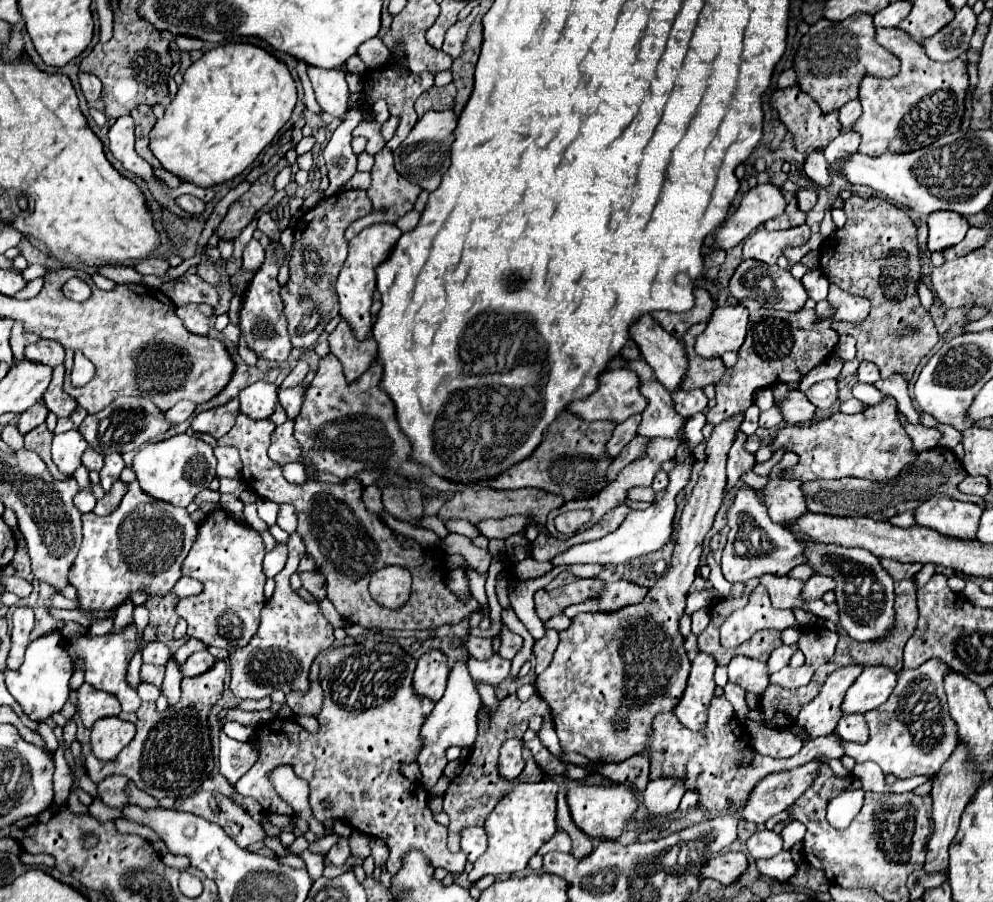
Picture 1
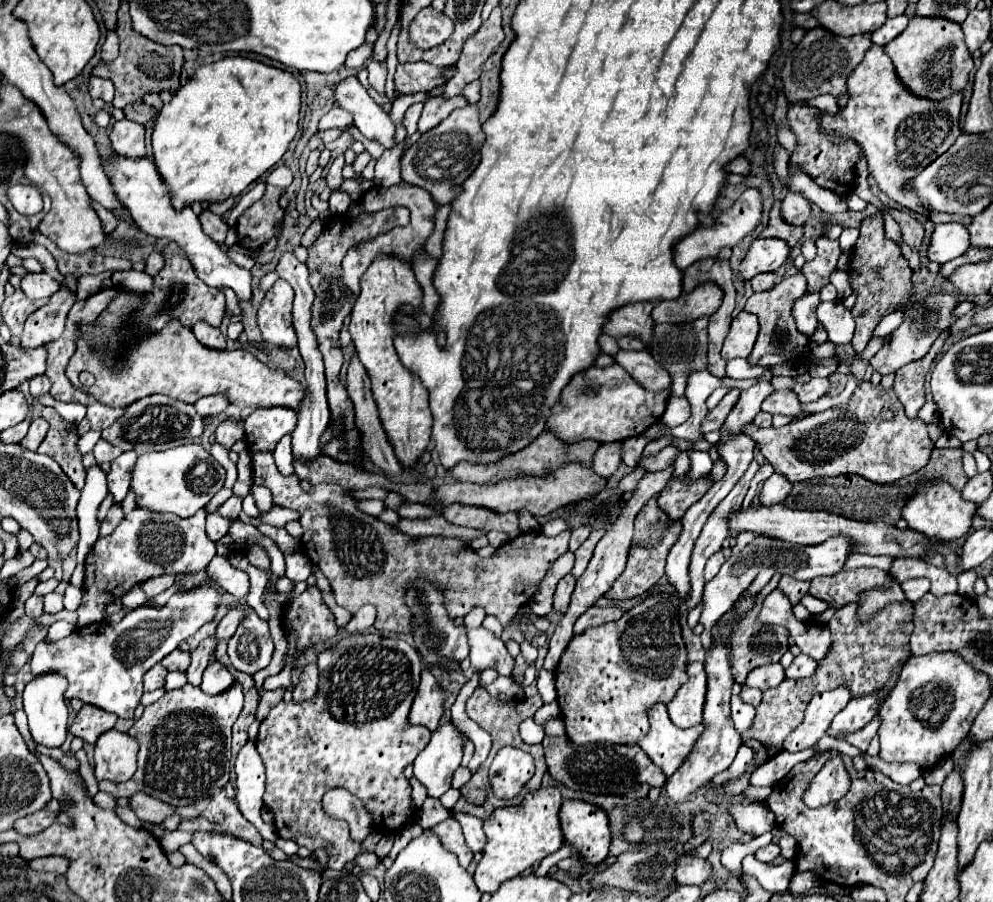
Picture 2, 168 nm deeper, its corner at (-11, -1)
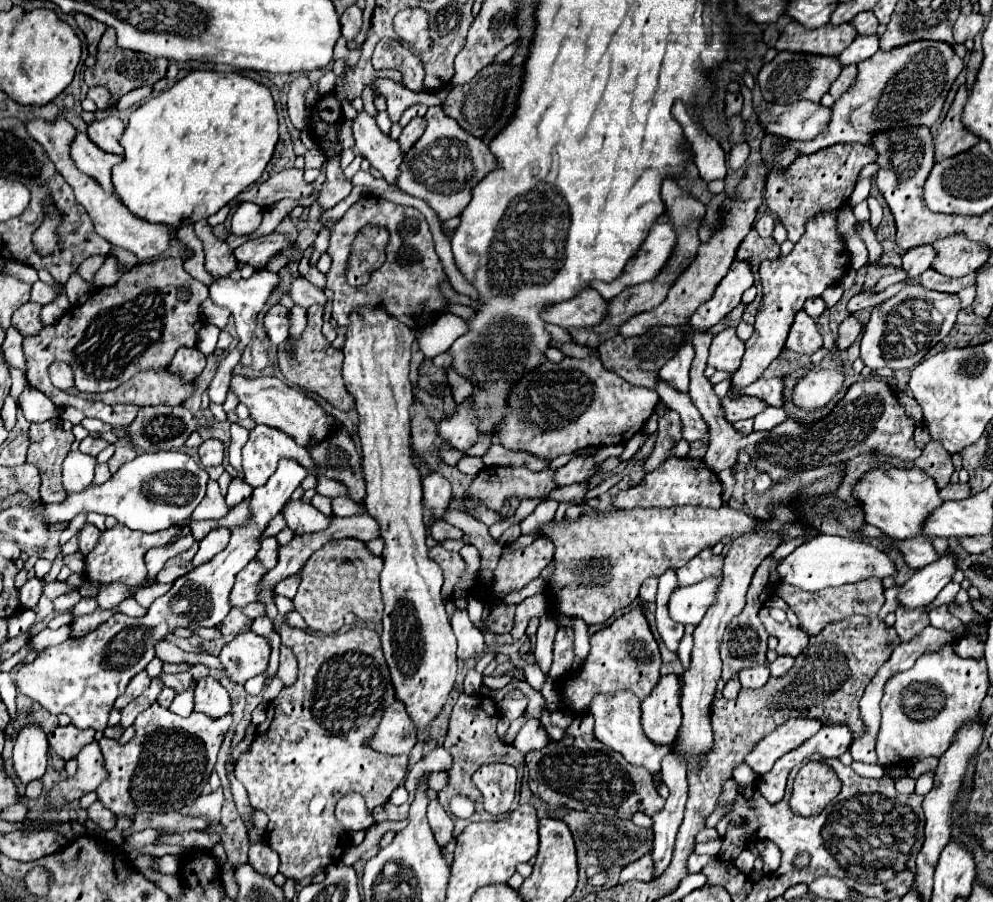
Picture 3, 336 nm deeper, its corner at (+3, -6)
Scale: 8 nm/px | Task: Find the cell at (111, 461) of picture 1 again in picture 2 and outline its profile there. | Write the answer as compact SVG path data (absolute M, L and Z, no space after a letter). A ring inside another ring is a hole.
M127 451L121 453L113 463L111 463L111 471L107 473L107 481L109 481L109 491L115 497L115 503L123 501L127 491L129 491L129 483L131 483L131 473L135 467L135 459L137 453L135 451Z

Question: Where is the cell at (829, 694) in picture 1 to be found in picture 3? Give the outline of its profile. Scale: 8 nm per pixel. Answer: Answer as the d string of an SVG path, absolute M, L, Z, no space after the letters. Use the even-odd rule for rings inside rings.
M805 718L787 720L781 728L777 728L775 732L771 732L763 740L759 740L759 744L755 744L751 754L747 754L747 758L745 758L745 764L757 776L763 776L765 772L769 772L773 768L773 764L783 754L801 746L819 728L821 728L821 724L817 724L817 720L805 720Z

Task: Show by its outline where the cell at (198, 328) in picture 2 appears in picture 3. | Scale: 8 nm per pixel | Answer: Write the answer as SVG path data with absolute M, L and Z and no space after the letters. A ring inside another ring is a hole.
M181 348L181 352L177 352L177 356L173 358L169 372L179 376L181 382L189 384L201 374L203 368L205 368L205 356L201 356L197 348Z

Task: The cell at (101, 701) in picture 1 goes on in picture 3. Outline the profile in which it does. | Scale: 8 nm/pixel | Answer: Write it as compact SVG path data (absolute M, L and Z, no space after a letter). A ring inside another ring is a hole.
M73 724L57 726L55 730L47 732L47 742L49 748L67 762L71 758L77 758L81 748L93 742L93 734L95 734L93 730L79 730Z

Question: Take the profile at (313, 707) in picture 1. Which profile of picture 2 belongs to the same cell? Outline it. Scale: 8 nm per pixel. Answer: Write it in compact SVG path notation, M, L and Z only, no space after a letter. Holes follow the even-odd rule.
M311 663L303 669L303 675L299 679L299 683L293 689L293 699L295 701L309 701L315 697L317 693L317 683L319 683L319 671L317 665Z

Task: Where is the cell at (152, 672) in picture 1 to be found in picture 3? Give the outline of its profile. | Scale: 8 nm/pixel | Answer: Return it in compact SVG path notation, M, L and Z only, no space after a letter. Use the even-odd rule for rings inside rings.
M141 672L141 674L137 674L137 676L133 676L133 680L129 682L129 686L127 686L127 690L115 700L115 704L113 704L113 708L125 708L131 700L135 700L147 686L149 686L149 682L151 682L151 678L147 676L147 672Z

